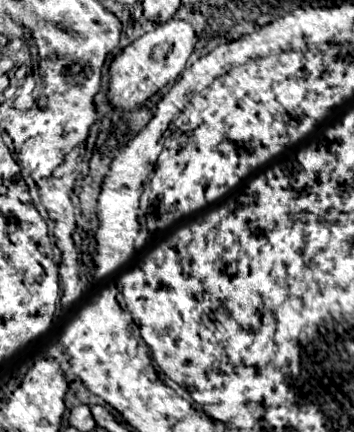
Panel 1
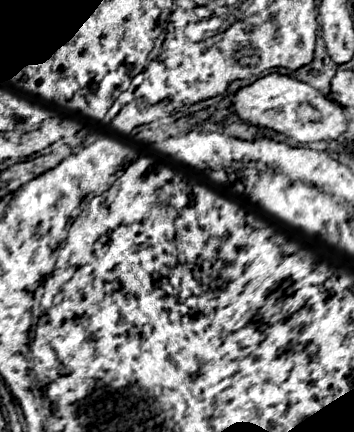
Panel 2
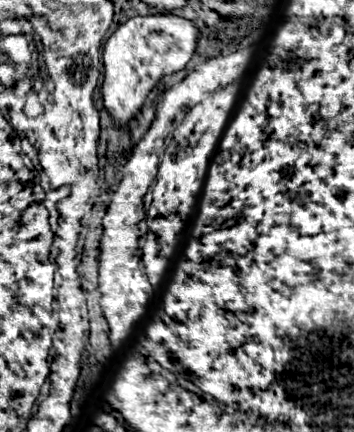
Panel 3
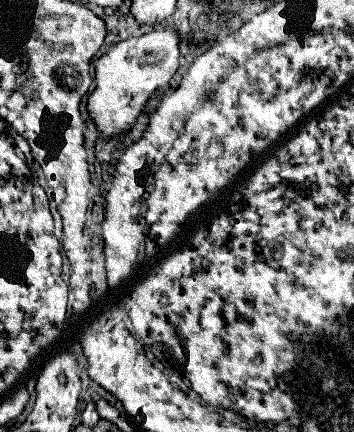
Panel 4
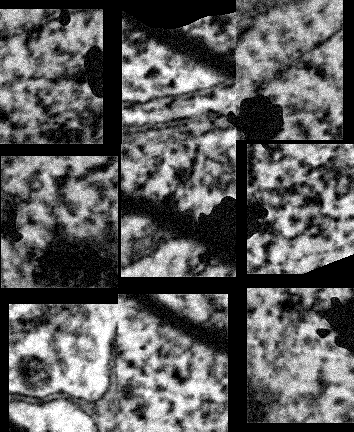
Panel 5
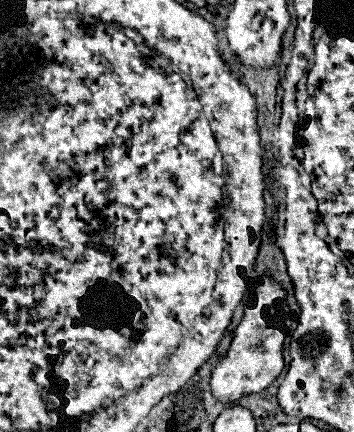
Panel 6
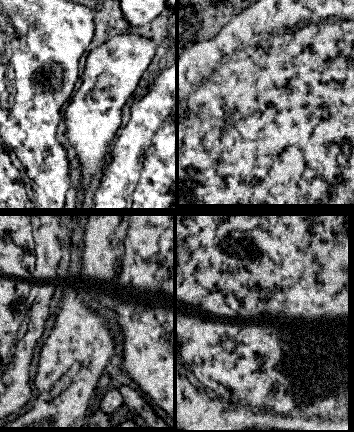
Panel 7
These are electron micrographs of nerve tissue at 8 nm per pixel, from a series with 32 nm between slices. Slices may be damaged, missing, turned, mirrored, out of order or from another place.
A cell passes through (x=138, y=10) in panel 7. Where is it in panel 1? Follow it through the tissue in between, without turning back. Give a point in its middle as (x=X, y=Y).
(x=159, y=7)

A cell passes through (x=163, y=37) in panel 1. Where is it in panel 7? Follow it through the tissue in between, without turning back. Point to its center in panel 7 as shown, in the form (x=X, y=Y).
(x=112, y=73)

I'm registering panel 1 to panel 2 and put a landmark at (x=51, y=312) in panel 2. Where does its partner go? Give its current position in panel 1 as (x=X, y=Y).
(x=192, y=382)

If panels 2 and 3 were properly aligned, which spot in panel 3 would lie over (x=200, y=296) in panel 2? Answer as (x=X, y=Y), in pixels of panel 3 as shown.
(x=238, y=231)

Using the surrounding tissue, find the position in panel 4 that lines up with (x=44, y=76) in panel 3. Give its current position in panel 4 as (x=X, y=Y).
(x=31, y=77)

